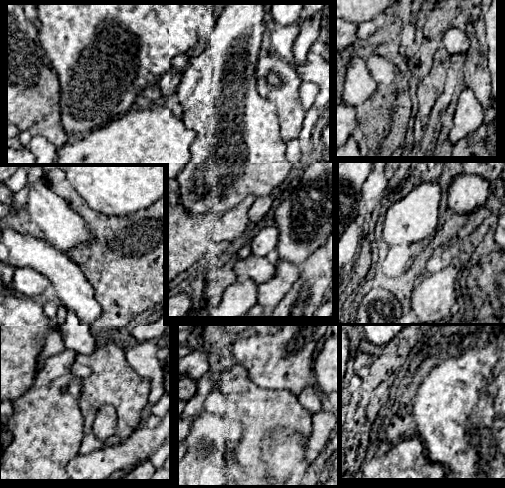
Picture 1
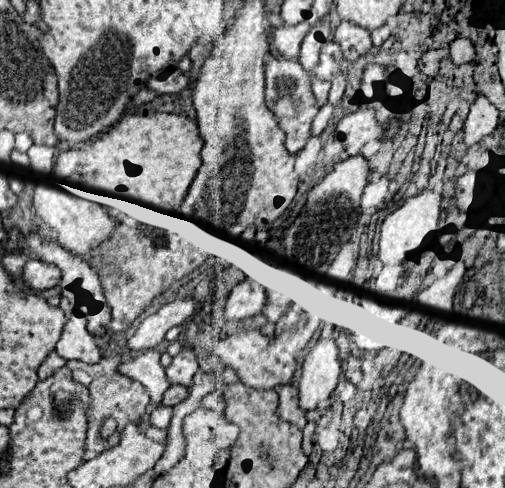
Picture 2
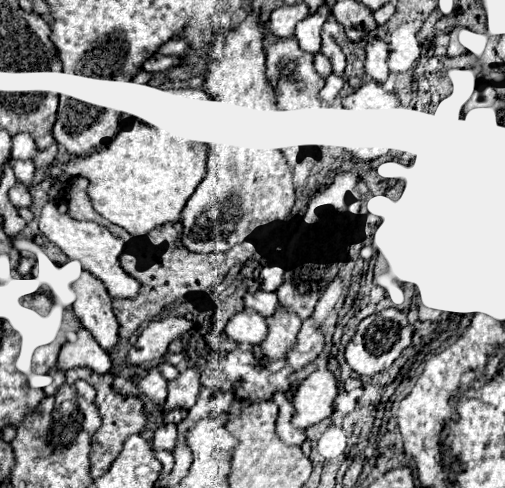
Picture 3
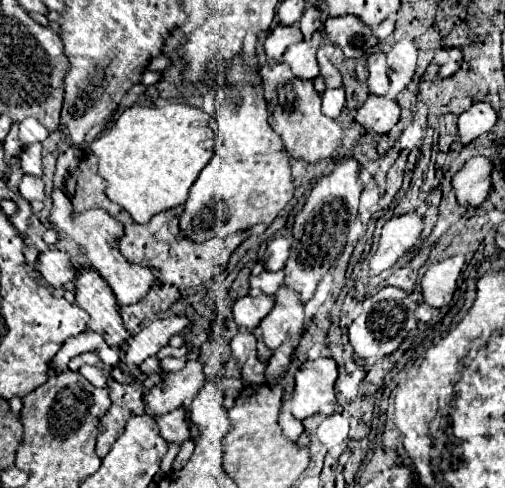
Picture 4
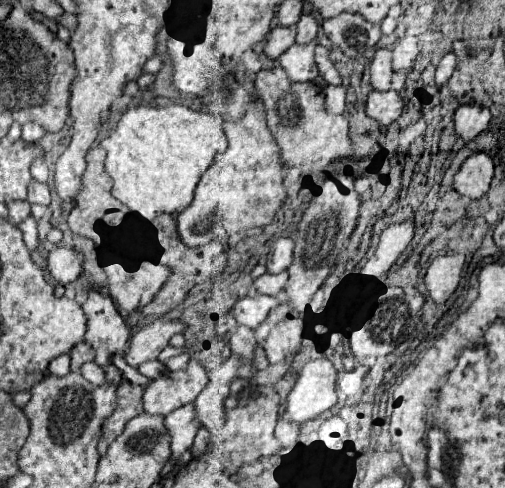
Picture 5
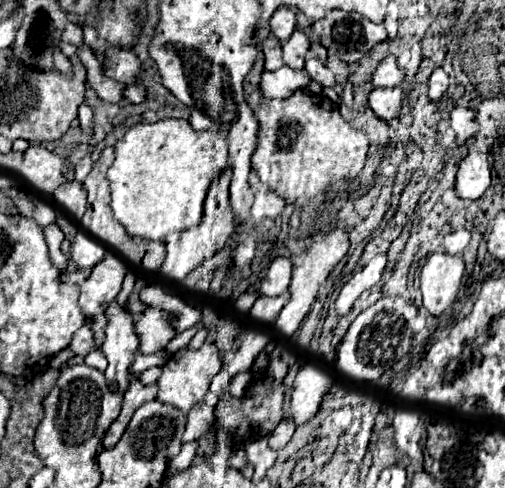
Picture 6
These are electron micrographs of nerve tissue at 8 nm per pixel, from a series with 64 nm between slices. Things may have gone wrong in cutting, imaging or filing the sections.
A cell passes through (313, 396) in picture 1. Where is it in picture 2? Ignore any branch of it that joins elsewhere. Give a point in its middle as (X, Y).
(288, 397)

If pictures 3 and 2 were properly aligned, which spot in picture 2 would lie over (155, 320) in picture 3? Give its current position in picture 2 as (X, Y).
(154, 311)

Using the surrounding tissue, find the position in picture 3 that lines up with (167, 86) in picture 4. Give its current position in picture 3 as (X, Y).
(169, 73)

